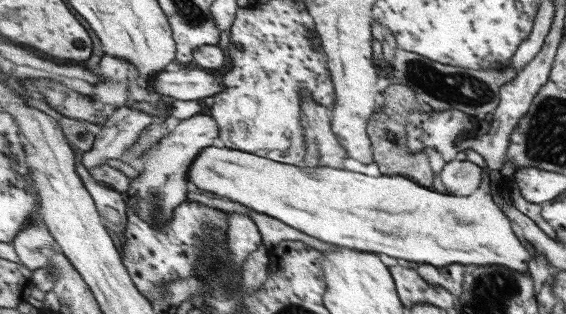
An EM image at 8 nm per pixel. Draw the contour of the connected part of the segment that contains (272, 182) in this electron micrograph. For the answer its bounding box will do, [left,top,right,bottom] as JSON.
[192,147,532,273]

